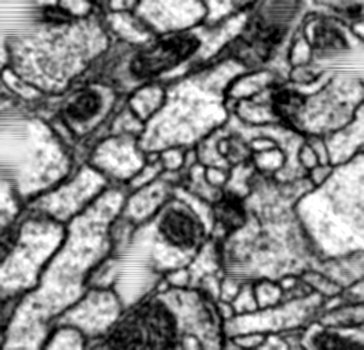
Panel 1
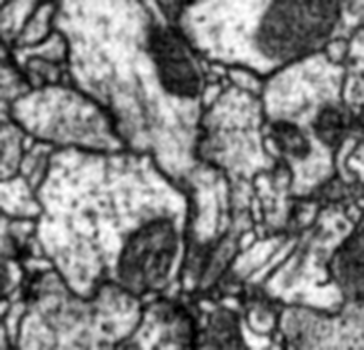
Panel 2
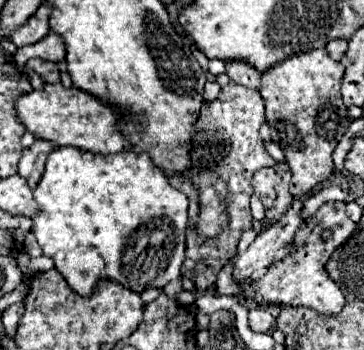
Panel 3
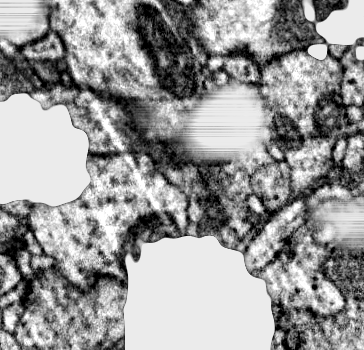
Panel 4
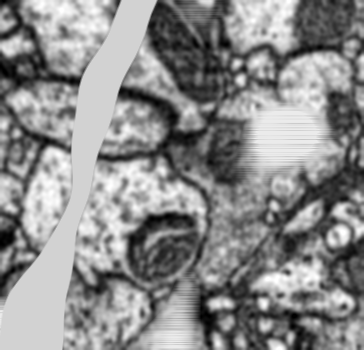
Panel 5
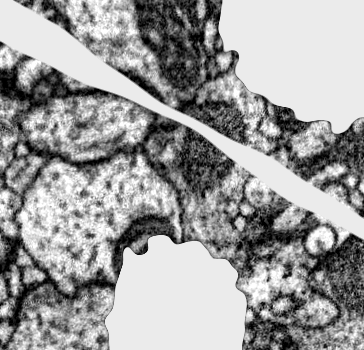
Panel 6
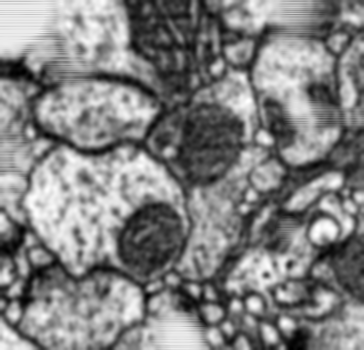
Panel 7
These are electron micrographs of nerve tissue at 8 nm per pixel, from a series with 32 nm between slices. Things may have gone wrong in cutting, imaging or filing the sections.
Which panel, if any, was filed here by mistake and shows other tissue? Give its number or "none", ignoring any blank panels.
1

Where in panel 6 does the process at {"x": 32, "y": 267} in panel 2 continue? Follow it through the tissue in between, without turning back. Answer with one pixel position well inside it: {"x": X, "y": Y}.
{"x": 32, "y": 277}

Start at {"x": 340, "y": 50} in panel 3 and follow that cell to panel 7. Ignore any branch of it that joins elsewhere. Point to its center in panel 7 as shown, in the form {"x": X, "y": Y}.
{"x": 337, "y": 42}

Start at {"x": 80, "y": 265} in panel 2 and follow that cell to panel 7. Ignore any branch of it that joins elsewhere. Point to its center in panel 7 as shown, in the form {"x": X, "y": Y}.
{"x": 118, "y": 208}

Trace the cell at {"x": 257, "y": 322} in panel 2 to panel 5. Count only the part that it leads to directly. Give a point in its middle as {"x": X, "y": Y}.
{"x": 265, "y": 324}

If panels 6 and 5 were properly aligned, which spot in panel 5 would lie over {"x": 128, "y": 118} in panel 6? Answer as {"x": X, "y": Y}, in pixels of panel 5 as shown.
{"x": 150, "y": 117}

